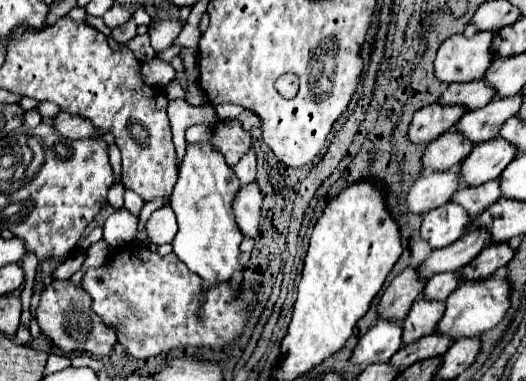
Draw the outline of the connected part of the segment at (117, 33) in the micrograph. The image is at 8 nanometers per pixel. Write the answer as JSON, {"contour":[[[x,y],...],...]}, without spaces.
{"contour":[[[129,20],[129,22],[125,22],[121,28],[115,28],[113,30],[113,38],[117,40],[117,42],[129,42],[133,36],[137,34],[137,24],[133,22],[133,20]]]}

